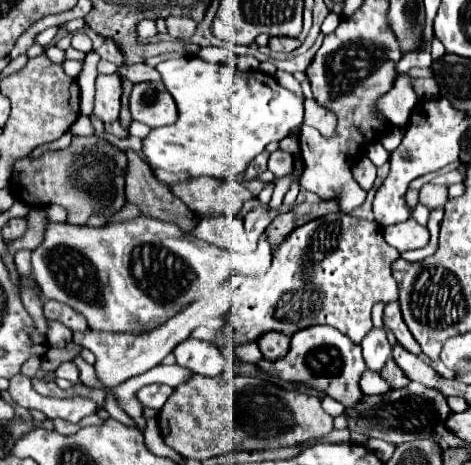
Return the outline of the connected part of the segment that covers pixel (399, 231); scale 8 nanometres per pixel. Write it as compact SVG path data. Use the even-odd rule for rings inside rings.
M412 217L404 223L396 223L384 229L384 239L388 245L398 249L400 253L410 251L410 249L422 249L430 241L430 231L428 227L416 223Z

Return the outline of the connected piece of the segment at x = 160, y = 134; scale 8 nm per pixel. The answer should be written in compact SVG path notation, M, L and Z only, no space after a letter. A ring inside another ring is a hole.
M196 55L166 59L156 69L178 105L178 121L152 129L142 151L164 185L202 175L236 177L268 143L282 141L304 121L304 99L262 71L240 71L230 63L214 65Z

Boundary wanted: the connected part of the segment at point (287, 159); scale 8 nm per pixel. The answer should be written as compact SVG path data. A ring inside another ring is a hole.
M274 151L270 153L270 159L268 159L268 169L276 175L276 177L282 177L286 173L290 173L294 167L294 157L286 151Z

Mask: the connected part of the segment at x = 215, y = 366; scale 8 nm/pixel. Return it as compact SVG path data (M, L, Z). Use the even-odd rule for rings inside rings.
M192 337L188 341L182 341L174 349L174 355L176 355L176 363L180 363L182 367L192 369L194 373L200 373L204 377L222 375L228 367L228 361L218 347L214 347L208 341L200 341L200 339L192 339Z

